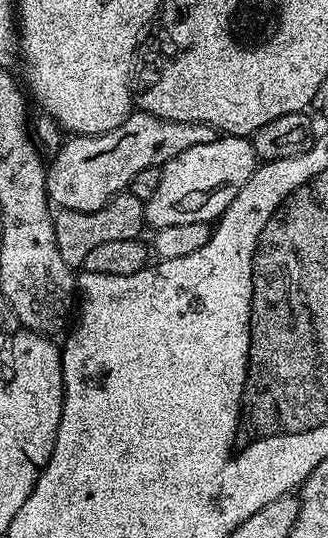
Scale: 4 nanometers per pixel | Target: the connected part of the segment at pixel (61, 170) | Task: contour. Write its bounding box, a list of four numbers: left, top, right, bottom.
[46,110,218,212]

